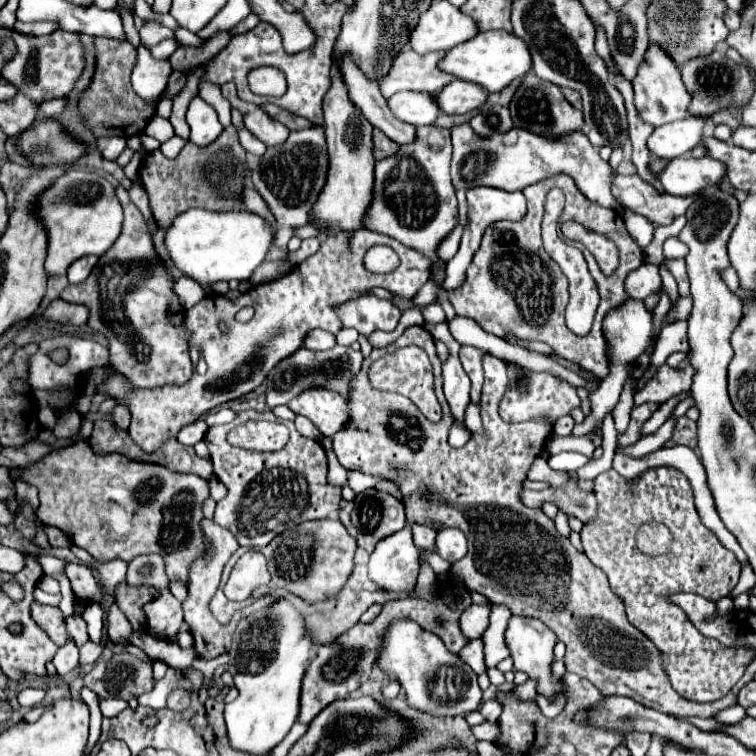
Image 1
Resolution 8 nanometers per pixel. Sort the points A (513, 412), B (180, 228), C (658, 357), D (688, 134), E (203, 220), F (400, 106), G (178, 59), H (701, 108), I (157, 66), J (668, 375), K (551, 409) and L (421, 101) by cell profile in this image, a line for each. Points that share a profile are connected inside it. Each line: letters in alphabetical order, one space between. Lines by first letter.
A K
B E
C
D
F L
G
H
I
J

